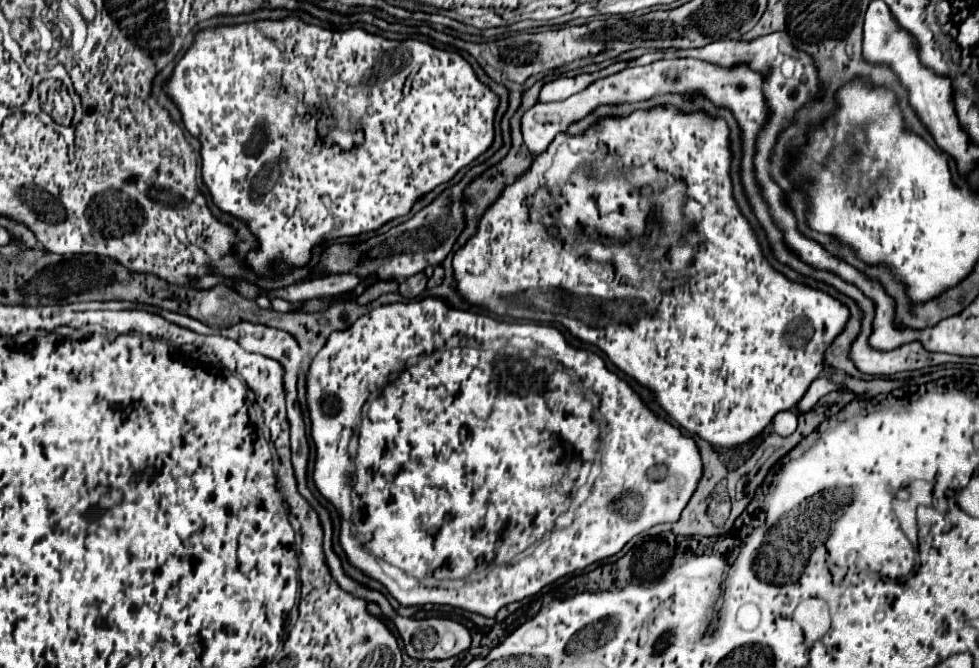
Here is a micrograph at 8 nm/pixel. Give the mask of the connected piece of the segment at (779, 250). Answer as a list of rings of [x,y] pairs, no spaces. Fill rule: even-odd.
[[[674,58],[674,60],[658,60],[652,62],[648,66],[634,66],[634,68],[626,68],[618,74],[612,74],[608,78],[596,80],[592,82],[588,88],[584,88],[582,92],[562,100],[562,102],[548,102],[548,104],[534,104],[530,110],[524,112],[522,116],[522,136],[524,142],[528,146],[528,150],[532,150],[532,154],[540,154],[548,148],[548,144],[554,140],[554,136],[558,132],[566,132],[566,128],[574,122],[584,118],[588,112],[592,112],[596,106],[600,104],[620,104],[620,102],[636,102],[636,100],[648,100],[656,94],[662,92],[690,92],[690,94],[704,94],[706,98],[710,98],[716,106],[726,106],[730,108],[736,118],[740,120],[740,126],[744,130],[744,158],[742,158],[742,184],[750,196],[752,208],[762,224],[762,228],[766,230],[772,250],[776,254],[776,258],[782,264],[788,264],[790,268],[808,274],[812,278],[822,278],[822,282],[828,280],[828,284],[832,282],[832,286],[838,290],[842,288],[842,278],[838,278],[838,274],[830,272],[830,270],[816,270],[810,264],[802,262],[800,256],[792,250],[788,250],[788,246],[782,240],[781,230],[774,224],[770,212],[768,212],[768,204],[762,198],[762,186],[756,180],[756,172],[754,172],[754,154],[756,154],[756,144],[758,144],[758,134],[766,128],[772,112],[770,106],[766,102],[766,96],[762,94],[762,74],[758,74],[758,70],[750,70],[750,66],[732,66],[732,68],[724,68],[724,66],[716,66],[712,62],[704,62],[704,60],[694,60],[694,58]]]

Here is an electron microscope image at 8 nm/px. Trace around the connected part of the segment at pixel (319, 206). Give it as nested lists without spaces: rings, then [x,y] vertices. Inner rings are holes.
[[[284,18],[278,22],[264,20],[256,24],[238,24],[232,28],[200,30],[196,34],[196,42],[190,46],[184,58],[176,64],[166,90],[172,96],[172,100],[178,104],[188,132],[198,136],[202,142],[202,152],[200,152],[202,176],[204,176],[204,184],[214,204],[220,210],[230,212],[236,218],[242,218],[244,222],[248,222],[252,232],[260,238],[260,252],[248,254],[248,264],[258,274],[268,274],[266,268],[276,258],[282,258],[286,264],[304,266],[310,258],[310,250],[314,244],[322,240],[330,240],[330,238],[358,236],[364,232],[372,232],[372,230],[378,230],[382,224],[402,214],[408,214],[412,204],[422,194],[434,190],[442,182],[448,182],[460,168],[468,166],[474,158],[478,158],[492,144],[494,110],[498,106],[498,96],[476,78],[472,66],[456,52],[438,50],[438,48],[432,48],[430,44],[420,44],[416,40],[404,40],[404,42],[386,40],[382,36],[368,34],[360,28],[352,28],[350,32],[326,32],[320,26],[304,24],[298,18]],[[402,92],[410,93],[410,96],[404,96]],[[327,106],[328,112],[318,116],[318,110],[325,110]],[[410,134],[414,134],[414,158],[410,158]]]

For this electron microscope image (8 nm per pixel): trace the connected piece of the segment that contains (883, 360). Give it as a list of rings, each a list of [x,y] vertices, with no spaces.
[[[860,332],[858,340],[852,344],[850,358],[856,368],[864,374],[888,376],[902,370],[918,370],[920,366],[934,366],[936,354],[928,352],[920,342],[910,342],[908,346],[898,346],[894,350],[872,350],[868,338],[872,332]]]

